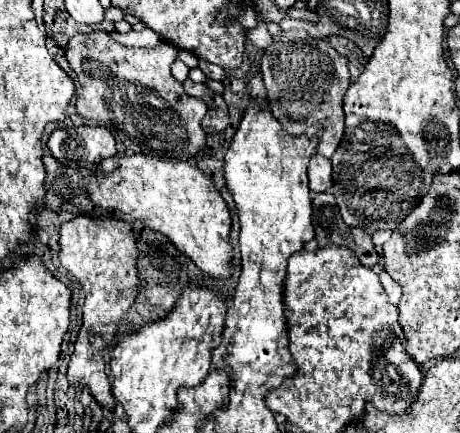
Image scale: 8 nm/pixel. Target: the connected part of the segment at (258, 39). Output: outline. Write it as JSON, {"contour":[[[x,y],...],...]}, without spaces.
{"contour":[[[258,19],[258,26],[252,28],[252,30],[244,30],[244,36],[246,36],[246,42],[252,42],[254,46],[258,48],[266,48],[272,40],[270,32],[266,30],[266,23]]]}

